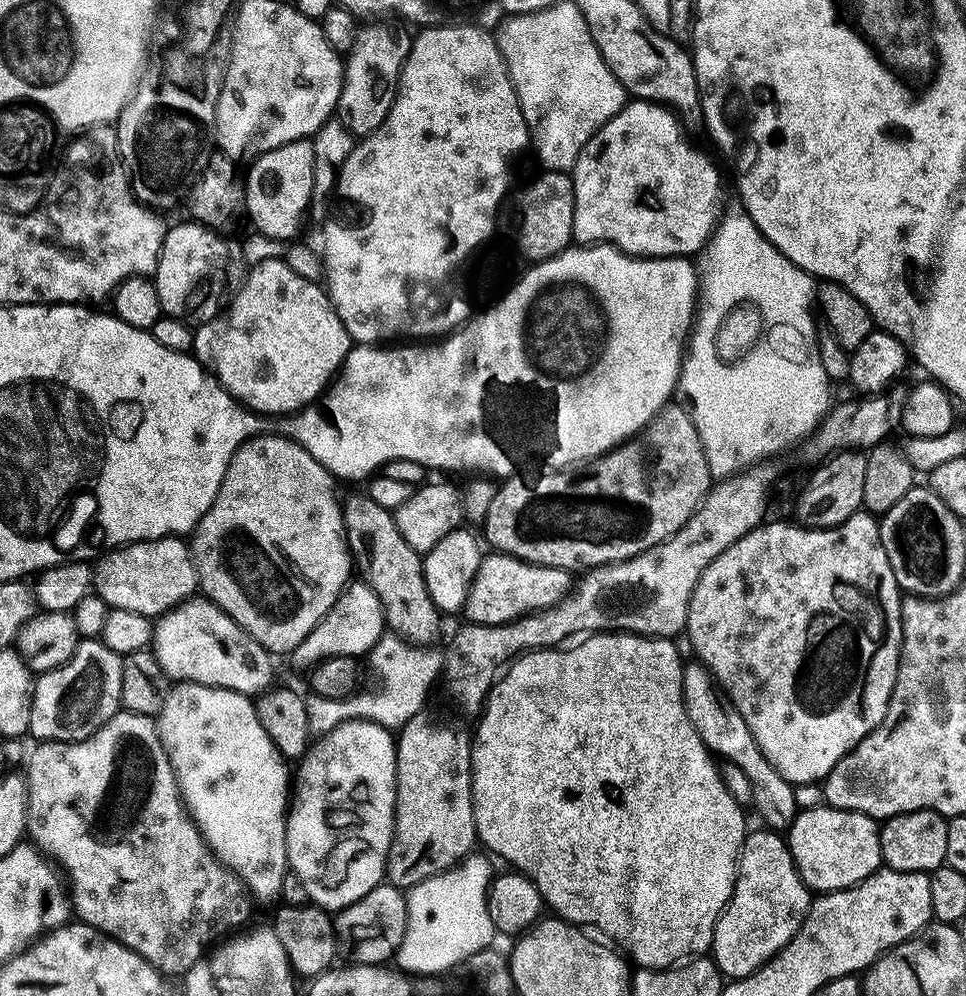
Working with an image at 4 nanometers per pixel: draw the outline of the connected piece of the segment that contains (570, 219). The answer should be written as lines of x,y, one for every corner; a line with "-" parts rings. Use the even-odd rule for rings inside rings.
545,171
544,176
532,180
516,197
513,195
506,204
506,216
516,231
516,252
525,261
541,264
562,254
574,244
574,208
576,188
567,172

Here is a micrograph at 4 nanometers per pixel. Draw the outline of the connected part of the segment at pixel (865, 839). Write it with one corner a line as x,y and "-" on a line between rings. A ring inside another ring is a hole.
821,806
800,812
787,829
788,848
806,886
816,894
853,888
880,871
884,864
881,825
868,816

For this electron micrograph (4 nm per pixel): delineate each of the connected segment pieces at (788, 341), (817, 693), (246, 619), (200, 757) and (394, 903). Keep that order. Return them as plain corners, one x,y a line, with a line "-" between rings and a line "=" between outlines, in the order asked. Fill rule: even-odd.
743,211
725,215
716,227
716,235
709,240
698,260
698,275
700,277
700,299
696,322
692,329
690,343
684,357
684,369
680,372
679,391
684,392
687,407
694,418
694,426
698,426
698,434
702,438
702,446
706,450
706,462
710,462
710,470
717,481
729,480
739,472
747,472
757,464
780,458
787,448
795,449
801,442
809,439
824,417
833,407
832,388
826,370
822,367
822,358
818,347
818,324
812,321
812,312
816,304
817,281
808,272
803,272
794,262
790,262
773,246
754,226
754,222
=
862,510
854,514
842,526
818,530
817,528
801,528
795,522
789,524
772,524
765,522
754,529
746,538
734,542
722,558
715,560
702,574
698,586
694,590
694,598
690,602
690,614
686,637
696,651
695,659
705,664
716,676
716,681
724,687
724,693
738,706
742,718
746,718
746,726
750,726
750,734
762,746
762,754
786,778
789,784
820,784
828,779
829,774
851,754
878,726
882,726
882,718
886,718
886,710
890,706
890,698
894,694
894,686
900,673
900,655
904,645
904,623
902,610
905,597
898,586
898,578
894,578
894,570
890,566
890,558
886,558
886,546
882,546
882,530
880,520
871,512
=
261,434
247,440
236,451
228,467
227,491
237,492
244,503
244,528
227,520
220,510
213,510
199,526
194,539
197,553
216,548
217,556
202,560
200,582
207,599
226,613
246,634
250,634
273,657
287,657
334,610
338,598
353,579
354,557
348,549
348,530
344,525
342,496
336,493
338,481
331,472
298,442
287,435
-
228,536
232,539
232,553
227,556
=
180,682
168,696
164,711
158,717
158,727
172,769
176,771
184,807
188,809
192,821
199,826
206,843
212,847
212,853
243,880
244,887
259,903
260,900
264,904
271,900
279,901
282,886
290,875
286,846
290,764
259,721
256,704
237,692
=
383,883
375,888
362,902
354,902
345,912
335,917
336,942
341,953
349,956
347,958
352,964
387,965
397,959
402,942
406,938
406,926
408,925
408,898
401,889
395,888
393,884

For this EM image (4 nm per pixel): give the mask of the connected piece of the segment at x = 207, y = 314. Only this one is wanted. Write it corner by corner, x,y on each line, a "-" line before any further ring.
195,222
187,223
167,229
154,283
158,298
162,298
165,316
199,326
209,324
215,316
225,311
230,294
244,284
246,267
240,257
239,246
231,244
227,235
212,232

